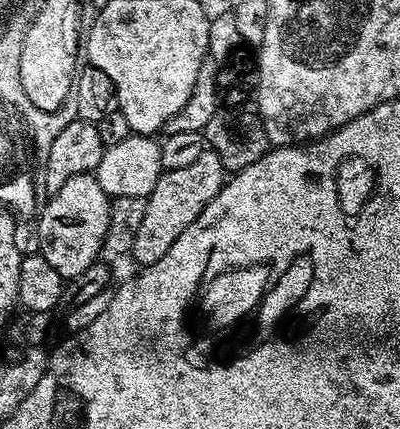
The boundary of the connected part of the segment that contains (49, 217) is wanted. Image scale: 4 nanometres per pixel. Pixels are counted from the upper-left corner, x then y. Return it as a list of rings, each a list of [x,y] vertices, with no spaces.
[[[95,173],[74,176],[74,180],[66,180],[66,184],[62,184],[62,188],[58,188],[58,192],[49,197],[44,208],[38,214],[38,217],[40,216],[40,227],[38,226],[39,253],[43,254],[46,260],[50,260],[54,272],[58,272],[66,280],[72,280],[79,274],[86,273],[95,262],[98,262],[100,249],[106,240],[106,232],[110,226],[111,207],[112,203],[108,194],[98,184]]]

